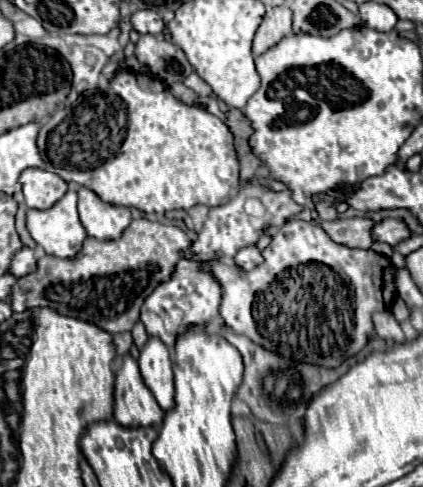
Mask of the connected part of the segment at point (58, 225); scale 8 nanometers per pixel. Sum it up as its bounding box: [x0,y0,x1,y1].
[27,189,87,259]

